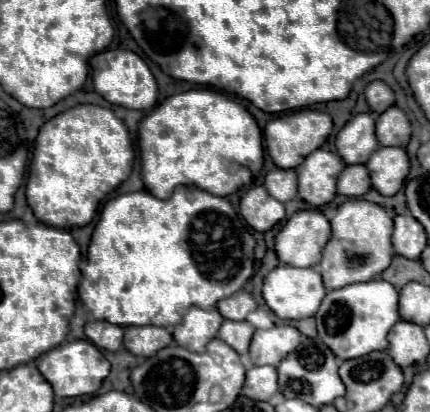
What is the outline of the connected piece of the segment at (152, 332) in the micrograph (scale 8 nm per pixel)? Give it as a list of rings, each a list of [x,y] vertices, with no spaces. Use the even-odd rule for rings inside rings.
[[[127,326],[125,328],[125,348],[135,356],[157,354],[163,346],[169,346],[173,336],[167,328],[159,326]]]

